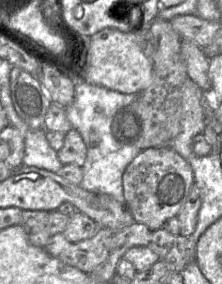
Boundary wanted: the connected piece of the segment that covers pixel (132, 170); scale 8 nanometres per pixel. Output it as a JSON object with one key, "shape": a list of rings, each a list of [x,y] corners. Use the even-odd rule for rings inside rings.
{"shape":[[[170,147],[141,151],[123,174],[126,207],[135,222],[150,229],[159,229],[166,221],[178,216],[193,185],[194,175],[190,164]]]}

